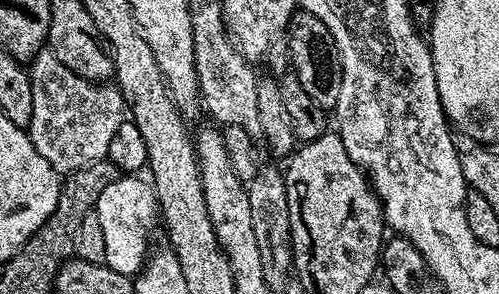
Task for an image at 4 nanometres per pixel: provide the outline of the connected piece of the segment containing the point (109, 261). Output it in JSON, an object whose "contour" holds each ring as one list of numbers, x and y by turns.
{"contour":[[134,174,119,175,116,182,104,186,93,210,100,218,104,233,105,264,131,278,142,271,151,251,150,235,154,232,154,223,157,225,160,220,158,197,154,195,153,187,138,179,142,178]]}

